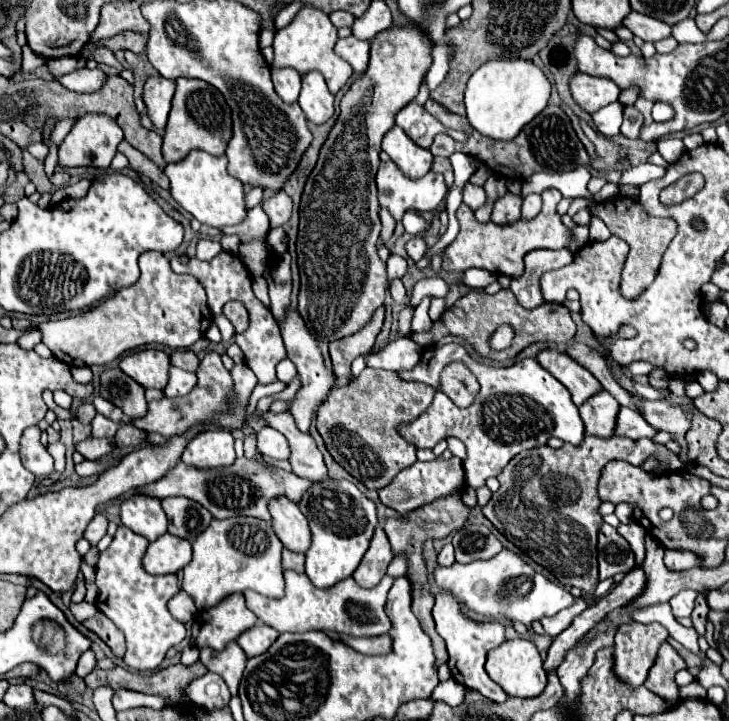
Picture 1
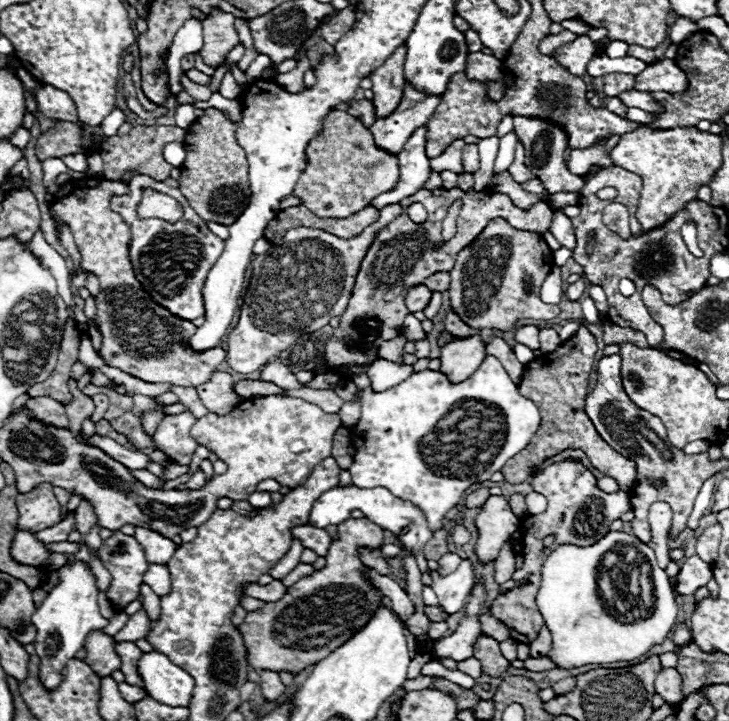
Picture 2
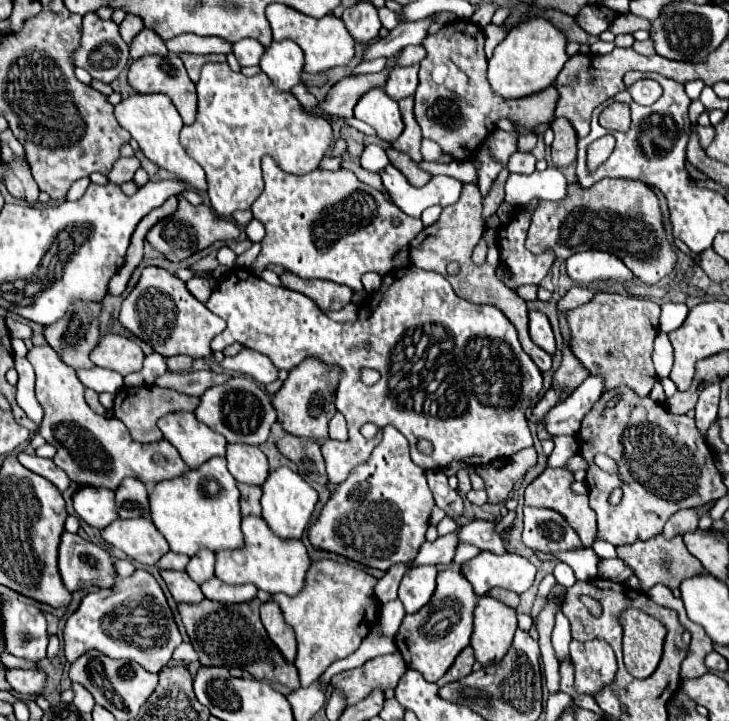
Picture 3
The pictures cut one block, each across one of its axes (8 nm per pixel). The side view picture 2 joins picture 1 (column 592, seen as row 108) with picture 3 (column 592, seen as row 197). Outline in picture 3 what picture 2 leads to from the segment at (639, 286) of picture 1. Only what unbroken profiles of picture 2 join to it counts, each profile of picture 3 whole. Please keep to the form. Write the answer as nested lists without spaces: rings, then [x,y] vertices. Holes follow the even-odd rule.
[[[602,178],[590,188],[572,182],[568,184],[566,198],[558,202],[540,200],[530,220],[526,248],[532,254],[550,250],[558,260],[566,260],[582,250],[604,250],[618,256],[640,280],[662,280],[678,262],[676,250],[666,238],[660,200],[640,180]]]

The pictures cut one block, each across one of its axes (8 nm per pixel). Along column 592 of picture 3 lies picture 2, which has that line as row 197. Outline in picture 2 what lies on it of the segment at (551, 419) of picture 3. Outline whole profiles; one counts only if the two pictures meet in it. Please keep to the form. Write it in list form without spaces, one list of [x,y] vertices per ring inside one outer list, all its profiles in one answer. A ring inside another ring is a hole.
[[[426,126],[414,130],[414,134],[410,136],[410,140],[406,140],[406,146],[398,154],[398,158],[400,158],[400,182],[394,190],[380,194],[370,202],[378,210],[382,210],[382,206],[388,206],[390,202],[400,202],[402,198],[424,188],[428,174],[432,172],[426,156]]]

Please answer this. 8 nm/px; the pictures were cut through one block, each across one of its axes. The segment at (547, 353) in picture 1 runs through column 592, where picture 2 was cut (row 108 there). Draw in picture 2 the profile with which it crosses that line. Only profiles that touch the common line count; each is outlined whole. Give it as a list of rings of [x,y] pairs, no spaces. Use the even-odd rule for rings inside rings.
[[[402,44],[372,76],[372,92],[374,92],[374,108],[376,116],[384,118],[396,110],[404,92],[404,60],[406,60],[406,44]]]

